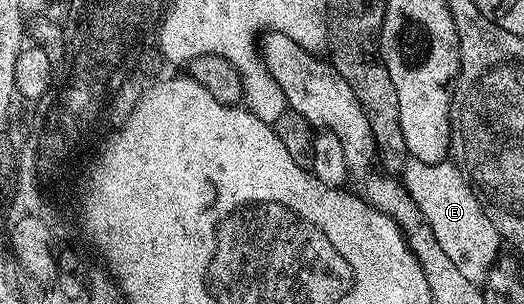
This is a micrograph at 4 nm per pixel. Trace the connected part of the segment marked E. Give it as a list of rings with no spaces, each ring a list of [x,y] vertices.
[[[411,157],[404,161],[403,185],[424,214],[428,228],[434,233],[450,261],[454,261],[462,274],[474,281],[474,285],[483,288],[497,262],[496,253],[500,249],[500,243],[502,244],[502,237],[490,221],[480,196],[455,162],[427,163]]]

